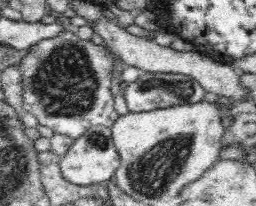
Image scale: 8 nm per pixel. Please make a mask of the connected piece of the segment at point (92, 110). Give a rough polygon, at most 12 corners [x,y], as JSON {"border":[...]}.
{"border":[[75,29],[18,62],[22,107],[54,133],[111,128],[117,56]]}

